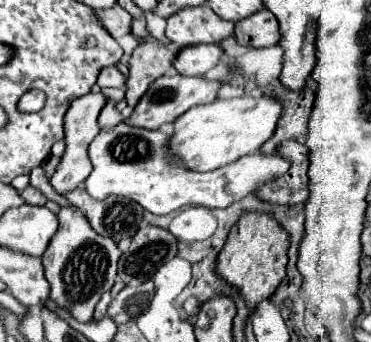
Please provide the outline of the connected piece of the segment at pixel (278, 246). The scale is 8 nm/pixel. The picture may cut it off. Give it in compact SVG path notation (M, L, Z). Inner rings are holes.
M244 213L244 217L232 227L226 245L216 259L216 275L228 285L236 287L252 313L264 299L272 297L286 275L288 263L288 233L270 215Z

